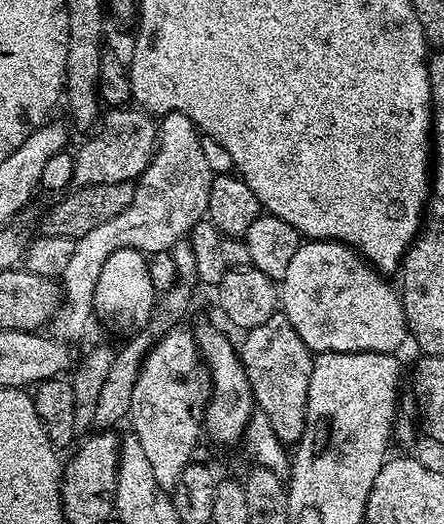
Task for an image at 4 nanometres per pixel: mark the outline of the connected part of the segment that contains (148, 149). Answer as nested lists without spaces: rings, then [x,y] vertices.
[[[113,107],[108,112],[98,120],[89,135],[93,137],[87,138],[75,149],[74,186],[136,182],[157,150],[157,121],[146,110],[140,107]]]

